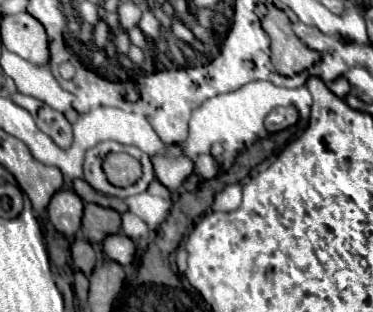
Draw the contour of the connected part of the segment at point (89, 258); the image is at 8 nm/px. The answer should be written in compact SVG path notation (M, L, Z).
M77 235L75 243L71 245L71 253L73 253L75 265L77 265L85 275L91 275L91 271L93 271L93 267L95 267L95 251L93 251L93 247L91 247L85 239L81 239L81 237Z

